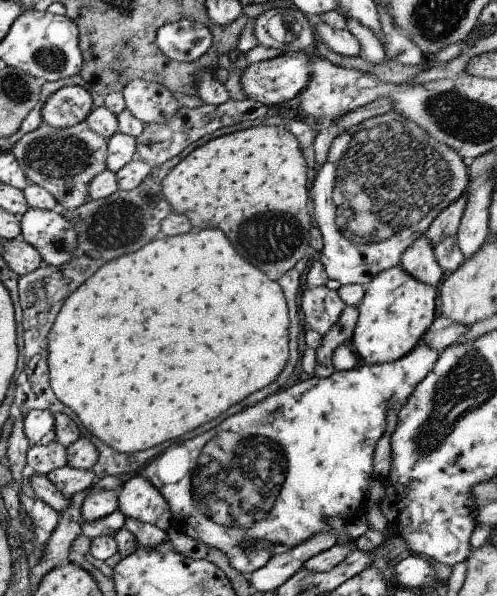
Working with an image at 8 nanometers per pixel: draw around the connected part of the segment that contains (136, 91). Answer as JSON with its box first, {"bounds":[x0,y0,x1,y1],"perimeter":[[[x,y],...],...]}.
{"bounds":[122,80,181,125],"perimeter":[[[130,80],[122,89],[125,108],[144,125],[165,122],[181,107],[163,85],[148,80]]]}

